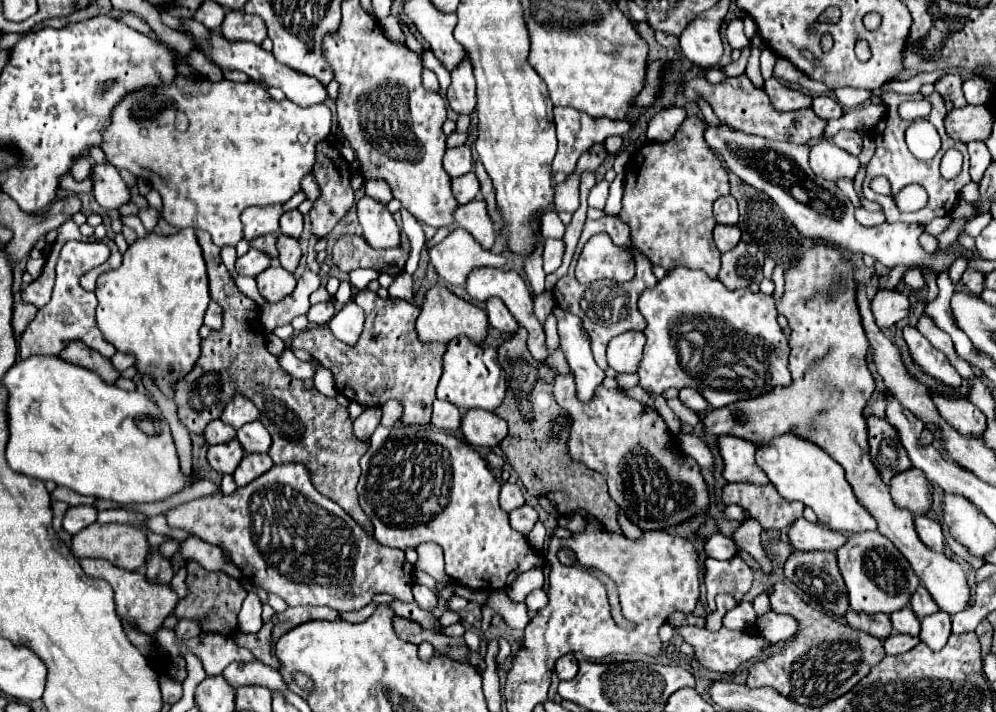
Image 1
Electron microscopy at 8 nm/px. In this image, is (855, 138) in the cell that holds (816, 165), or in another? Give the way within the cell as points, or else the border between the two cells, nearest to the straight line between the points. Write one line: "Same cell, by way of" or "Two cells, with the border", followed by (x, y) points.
Two cells, with the border (830, 139), (835, 145), (837, 145), (837, 147), (840, 147), (842, 150), (847, 151), (847, 153), (850, 153), (851, 155), (857, 156)

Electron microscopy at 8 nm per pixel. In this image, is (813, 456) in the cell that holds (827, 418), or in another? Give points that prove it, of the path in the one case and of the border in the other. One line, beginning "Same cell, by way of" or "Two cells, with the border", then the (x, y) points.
Two cells, with the border (760, 445), (769, 443), (773, 437), (783, 435), (783, 433), (796, 433), (802, 438), (816, 443), (844, 469), (846, 480), (851, 485), (854, 493)

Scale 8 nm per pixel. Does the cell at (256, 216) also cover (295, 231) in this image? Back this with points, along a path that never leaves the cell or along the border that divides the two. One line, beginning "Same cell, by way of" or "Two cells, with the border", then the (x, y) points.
Two cells, with the border (280, 234), (281, 217), (287, 211), (297, 208)

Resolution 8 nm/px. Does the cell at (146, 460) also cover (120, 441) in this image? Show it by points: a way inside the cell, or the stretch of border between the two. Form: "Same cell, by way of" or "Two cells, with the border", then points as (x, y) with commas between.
Same cell, by way of (139, 442)

